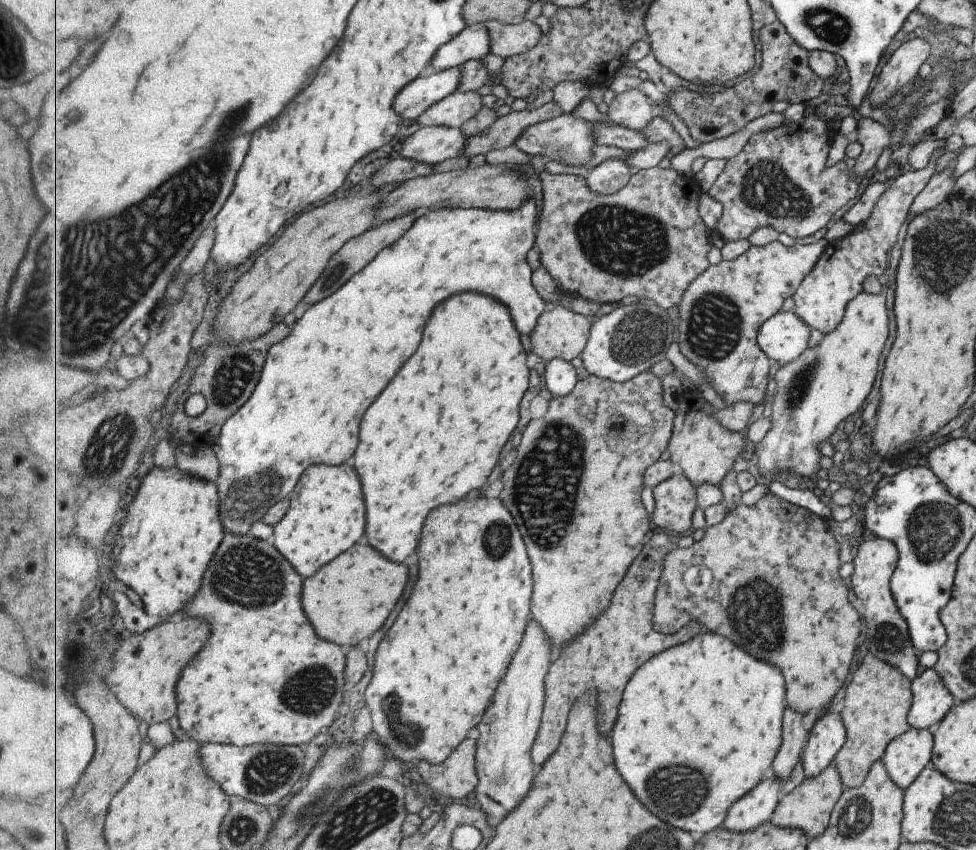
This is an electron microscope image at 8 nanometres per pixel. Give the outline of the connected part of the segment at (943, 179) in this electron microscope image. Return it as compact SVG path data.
M950 163L941 173L932 175L925 187L913 198L908 209L910 219L934 208L950 196L955 182L950 179L952 165Z

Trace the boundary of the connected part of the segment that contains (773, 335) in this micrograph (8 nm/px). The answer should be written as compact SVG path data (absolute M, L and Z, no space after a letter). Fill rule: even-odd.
M790 310L779 312L761 326L758 342L774 365L785 365L808 350L812 328Z

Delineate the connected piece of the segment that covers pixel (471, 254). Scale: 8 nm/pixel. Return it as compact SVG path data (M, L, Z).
M532 197L520 210L515 210L515 212L475 208L463 210L463 207L446 207L423 211L420 218L415 220L414 226L401 240L378 253L377 258L367 268L363 268L359 274L355 274L339 292L335 292L333 296L325 298L323 302L311 306L305 312L305 316L293 328L293 334L284 342L272 347L262 371L258 388L253 392L252 398L249 398L249 401L225 422L220 438L212 447L220 463L220 476L216 483L220 492L220 518L224 524L225 533L250 535L254 524L262 521L273 505L289 497L296 490L300 483L299 478L302 478L312 465L345 464L355 454L355 450L359 446L359 426L361 426L365 412L379 398L379 394L387 388L387 384L397 376L397 372L405 366L405 362L417 352L417 348L423 340L423 328L425 328L433 308L439 302L443 302L445 298L449 298L457 292L463 292L463 290L477 290L477 292L501 298L501 302L507 302L507 306L513 310L513 318L517 318L517 326L519 326L521 334L532 335L537 329L540 319L550 308L548 304L545 304L545 300L539 296L539 292L535 290L535 286L531 282L532 268L529 268L529 264L527 264L527 254L529 254L529 250L533 249L533 246L536 246L538 235L535 220L537 220L537 206L535 206Z

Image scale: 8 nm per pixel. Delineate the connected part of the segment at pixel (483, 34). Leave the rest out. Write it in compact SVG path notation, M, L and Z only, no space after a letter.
M485 23L469 25L453 41L443 46L432 63L431 71L443 71L465 65L492 52L490 31Z

